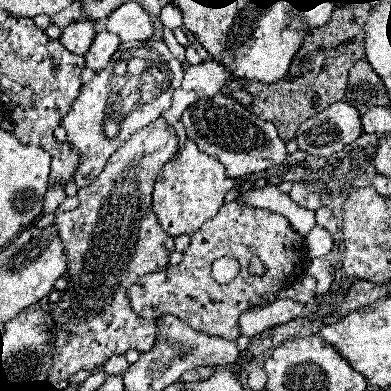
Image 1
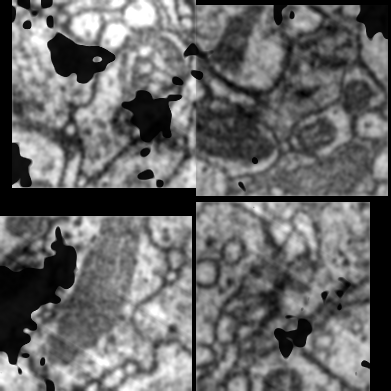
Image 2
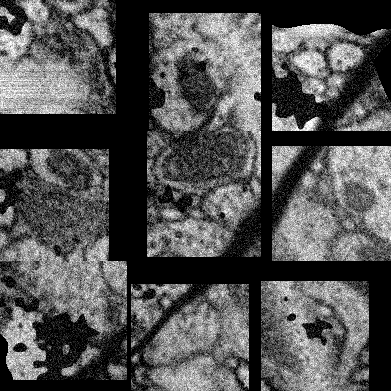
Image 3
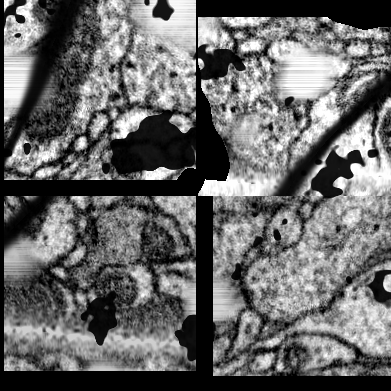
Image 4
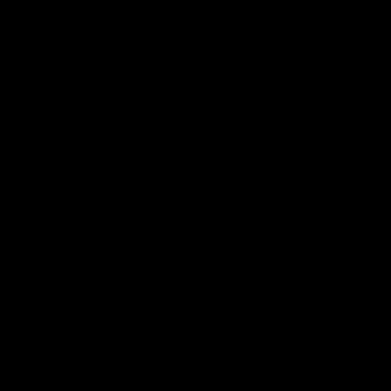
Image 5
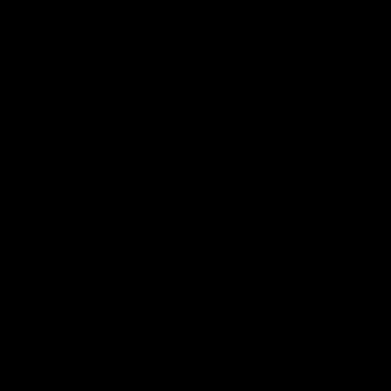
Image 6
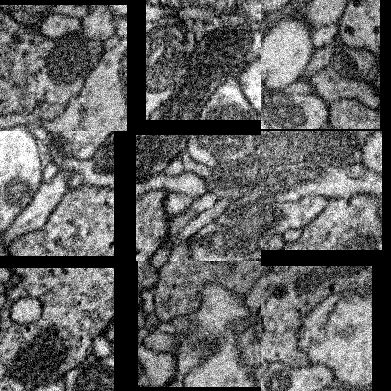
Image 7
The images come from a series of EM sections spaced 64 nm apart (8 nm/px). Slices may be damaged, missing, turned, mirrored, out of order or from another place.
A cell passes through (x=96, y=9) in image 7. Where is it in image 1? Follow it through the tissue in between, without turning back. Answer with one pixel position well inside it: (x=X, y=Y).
(x=104, y=46)

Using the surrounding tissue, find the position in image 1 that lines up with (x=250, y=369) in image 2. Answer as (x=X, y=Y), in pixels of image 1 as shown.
(x=271, y=363)

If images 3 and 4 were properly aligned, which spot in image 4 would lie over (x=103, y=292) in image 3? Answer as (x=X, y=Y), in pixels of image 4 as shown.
(x=302, y=254)

